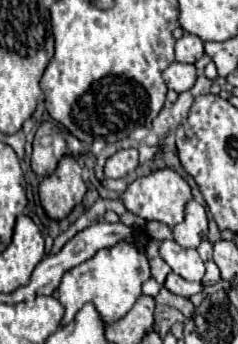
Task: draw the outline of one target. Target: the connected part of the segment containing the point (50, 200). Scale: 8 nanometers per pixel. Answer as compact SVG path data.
M64 155L54 173L40 181L40 201L48 217L66 217L78 201L82 201L86 185L82 181L82 167L72 155Z

